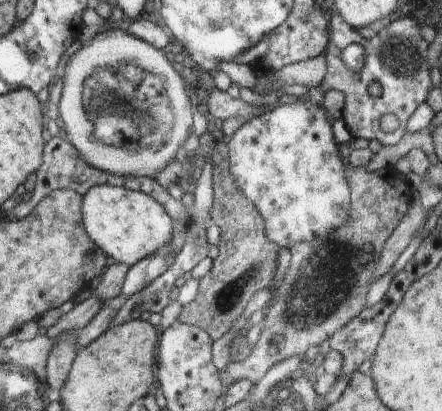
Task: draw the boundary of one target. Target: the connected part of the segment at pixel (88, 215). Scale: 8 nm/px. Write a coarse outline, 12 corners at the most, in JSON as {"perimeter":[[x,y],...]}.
{"perimeter":[[96,185],[83,197],[90,240],[132,266],[172,237],[142,191]]}

